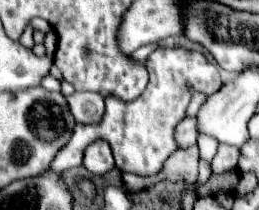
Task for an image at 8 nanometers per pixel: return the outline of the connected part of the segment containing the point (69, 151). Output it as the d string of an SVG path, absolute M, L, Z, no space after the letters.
M158 47L148 57L146 67L150 73L150 83L146 91L130 103L122 103L118 99L106 99L104 101L106 111L100 123L88 123L88 125L76 123L72 139L56 155L56 161L52 165L54 171L66 171L66 169L82 165L84 149L96 139L110 143L116 167L122 171L136 173L136 175L154 175L162 169L164 161L178 149L174 131L176 131L176 125L186 115L186 107L190 103L192 91L214 93L222 87L222 79L216 65L212 65L204 53L188 51L180 47L174 47L174 49Z

